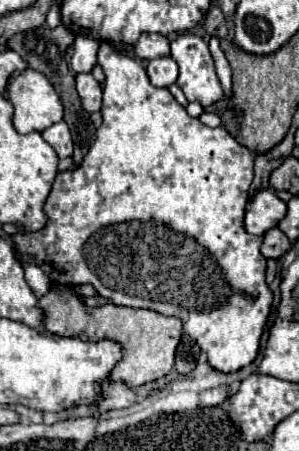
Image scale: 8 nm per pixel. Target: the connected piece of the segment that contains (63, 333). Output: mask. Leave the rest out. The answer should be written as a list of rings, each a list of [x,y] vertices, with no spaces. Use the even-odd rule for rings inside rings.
[[[52,287],[42,299],[38,299],[38,307],[44,311],[42,325],[52,335],[60,335],[60,337],[86,335],[88,341],[110,339],[110,341],[116,341],[118,345],[122,345],[122,359],[110,371],[110,375],[108,375],[110,381],[122,381],[122,383],[126,383],[128,387],[134,389],[134,387],[140,387],[144,383],[150,383],[150,381],[156,381],[156,379],[164,377],[164,375],[168,375],[172,371],[172,367],[174,367],[174,353],[176,353],[176,347],[178,347],[180,337],[182,337],[182,323],[176,317],[166,317],[166,315],[160,315],[160,313],[148,311],[148,309],[118,307],[118,305],[112,305],[112,303],[90,309],[68,287]]]

